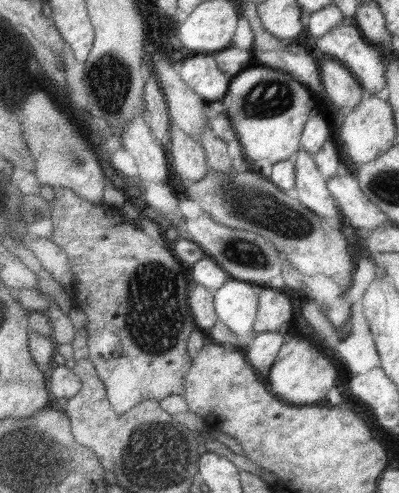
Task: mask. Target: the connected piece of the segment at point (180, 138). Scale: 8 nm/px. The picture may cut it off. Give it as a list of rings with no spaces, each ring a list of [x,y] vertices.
[[[170,122],[168,132],[170,132],[170,146],[166,148],[166,152],[168,152],[168,162],[172,170],[186,184],[202,180],[202,176],[208,170],[202,144],[198,144],[198,140],[188,136],[184,130],[176,128],[174,122]]]

